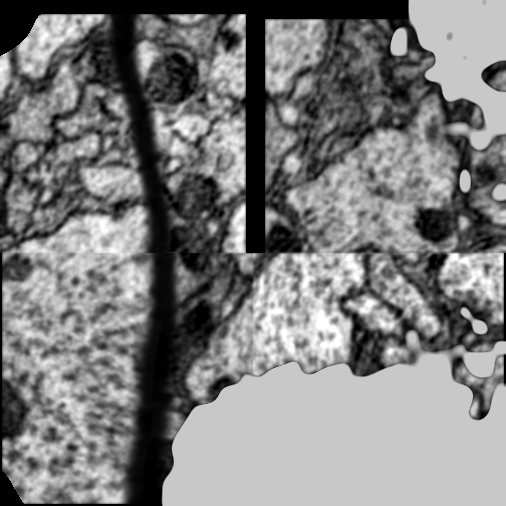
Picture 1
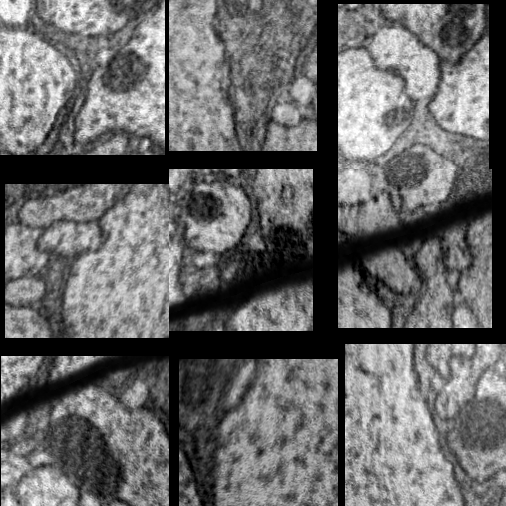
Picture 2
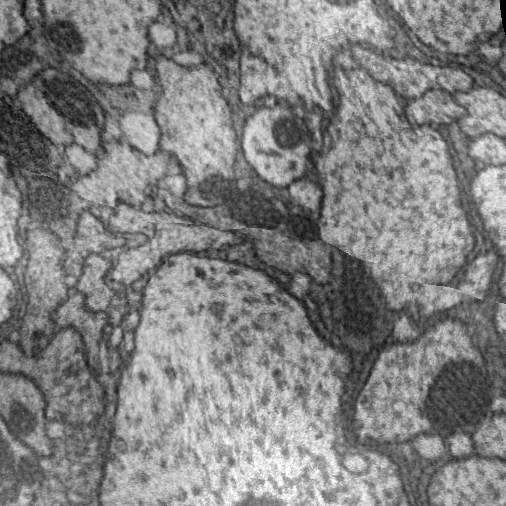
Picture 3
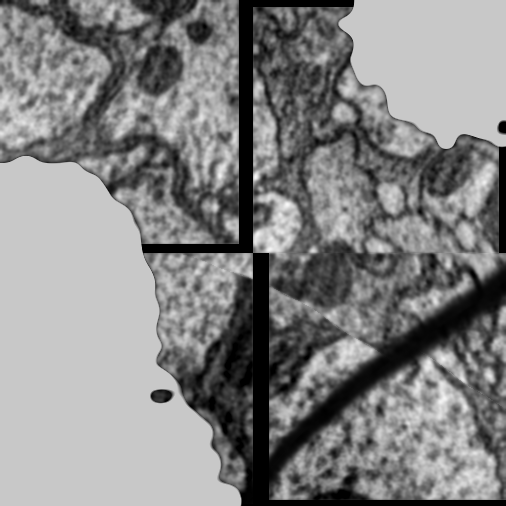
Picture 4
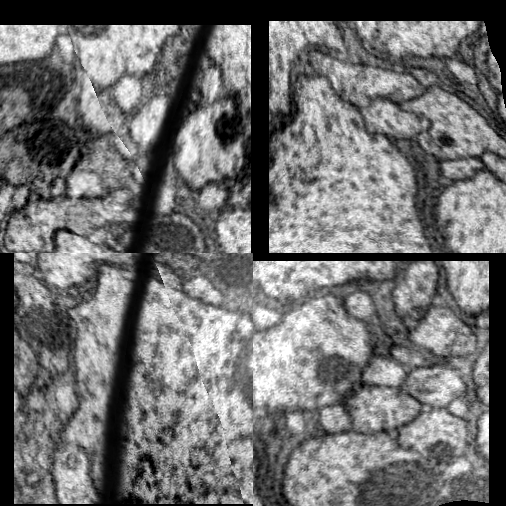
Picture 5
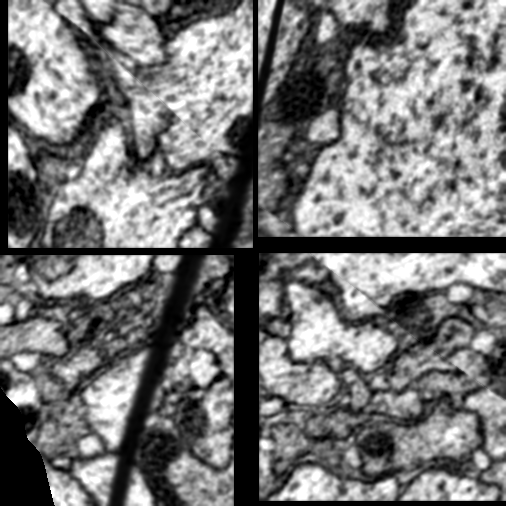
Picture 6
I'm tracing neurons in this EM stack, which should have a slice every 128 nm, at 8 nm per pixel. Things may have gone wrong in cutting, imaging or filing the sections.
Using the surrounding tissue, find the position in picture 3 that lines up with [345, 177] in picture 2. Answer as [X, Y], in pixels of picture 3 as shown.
[141, 120]

